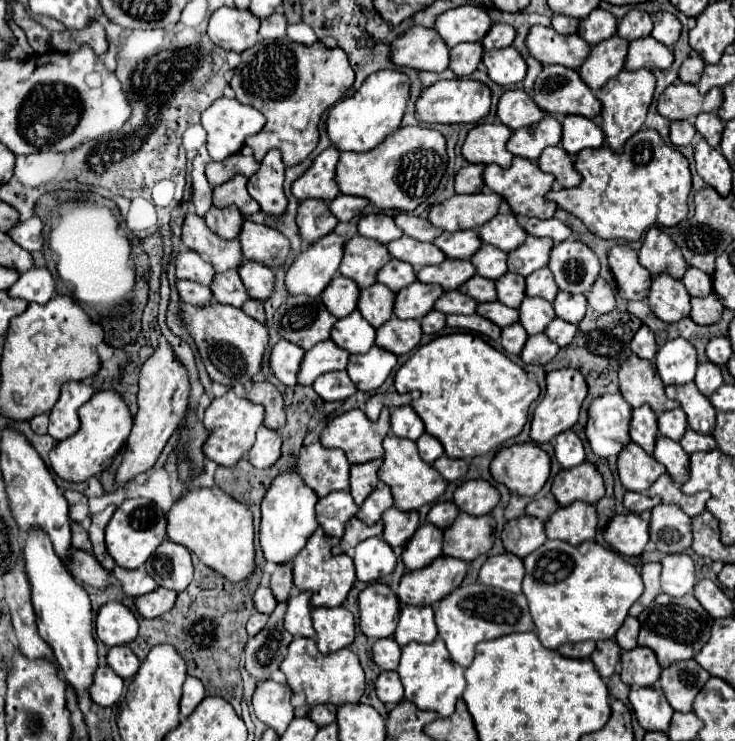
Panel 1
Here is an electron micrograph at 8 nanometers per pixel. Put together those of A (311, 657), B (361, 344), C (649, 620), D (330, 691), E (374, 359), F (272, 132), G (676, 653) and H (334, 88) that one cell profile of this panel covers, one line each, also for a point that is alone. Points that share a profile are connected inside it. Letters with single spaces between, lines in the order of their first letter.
A D
B
C G
E
F H

